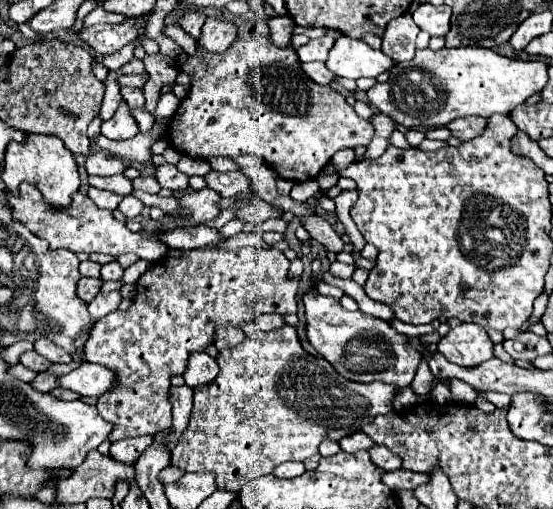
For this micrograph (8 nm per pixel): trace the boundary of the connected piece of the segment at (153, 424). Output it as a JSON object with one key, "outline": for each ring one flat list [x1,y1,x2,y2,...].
{"outline":[[187,249,181,253,181,257,169,255,161,261,155,261,151,269,147,269,137,279,131,307,127,311,111,311,109,315,101,317,91,329,91,337,85,345,85,359,117,373,115,387,101,395,97,401,101,417,115,423,115,431,111,433,109,441,137,435,155,435,171,427,171,377,183,375,193,351,207,349,215,343,219,327,239,327,241,323,255,323,257,313,297,313,301,279,289,277,289,259,279,249]]}

